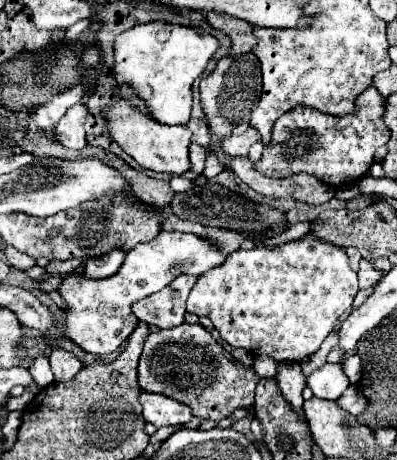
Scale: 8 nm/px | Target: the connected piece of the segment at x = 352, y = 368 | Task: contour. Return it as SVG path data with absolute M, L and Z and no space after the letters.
M350 354L346 360L344 360L344 366L342 366L344 374L348 376L350 384L356 384L360 380L360 374L362 374L362 362L356 354Z

